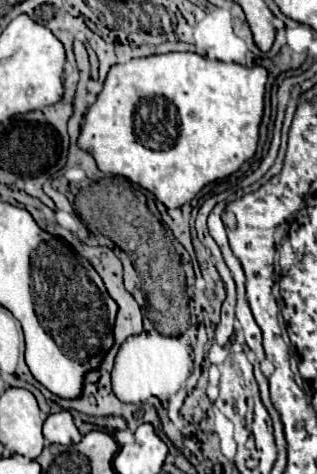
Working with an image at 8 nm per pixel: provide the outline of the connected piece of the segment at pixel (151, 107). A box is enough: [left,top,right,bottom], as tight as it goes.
[79,52,267,208]

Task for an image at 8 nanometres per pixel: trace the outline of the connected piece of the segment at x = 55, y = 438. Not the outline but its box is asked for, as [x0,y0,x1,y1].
[43,412,81,446]

